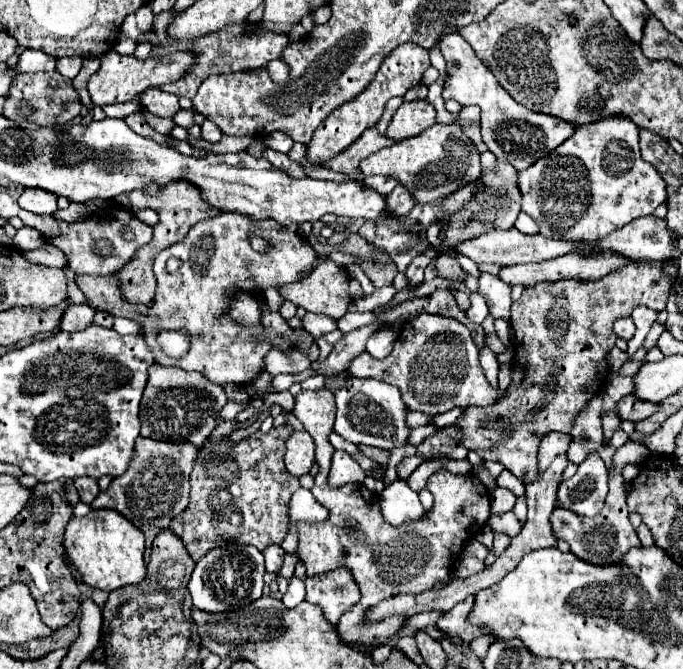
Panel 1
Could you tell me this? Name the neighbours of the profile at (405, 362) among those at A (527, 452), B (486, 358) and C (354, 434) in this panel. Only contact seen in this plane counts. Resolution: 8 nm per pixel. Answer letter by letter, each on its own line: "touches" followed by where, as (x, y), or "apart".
A: touches (480, 406)
B: touches (484, 372)
C: touches (385, 382)

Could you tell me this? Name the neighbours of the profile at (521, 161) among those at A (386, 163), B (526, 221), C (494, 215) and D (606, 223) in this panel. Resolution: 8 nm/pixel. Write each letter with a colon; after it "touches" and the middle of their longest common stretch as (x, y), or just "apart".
A: touches (478, 109)
B: apart
C: touches (509, 162)
D: touches (550, 152)

